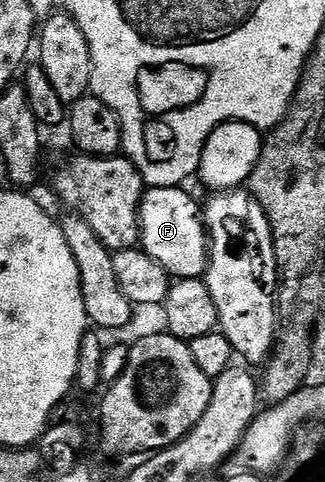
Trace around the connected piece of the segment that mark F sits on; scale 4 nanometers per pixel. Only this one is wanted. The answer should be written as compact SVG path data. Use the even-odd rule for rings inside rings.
M147 187L143 192L143 200L139 206L139 237L142 250L153 257L171 275L172 280L203 279L207 273L209 258L209 232L203 222L203 207L189 192L178 187Z

